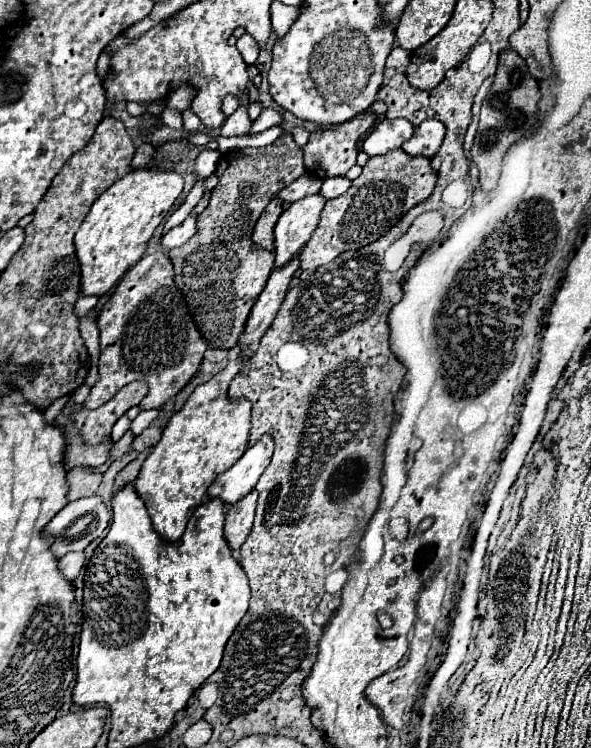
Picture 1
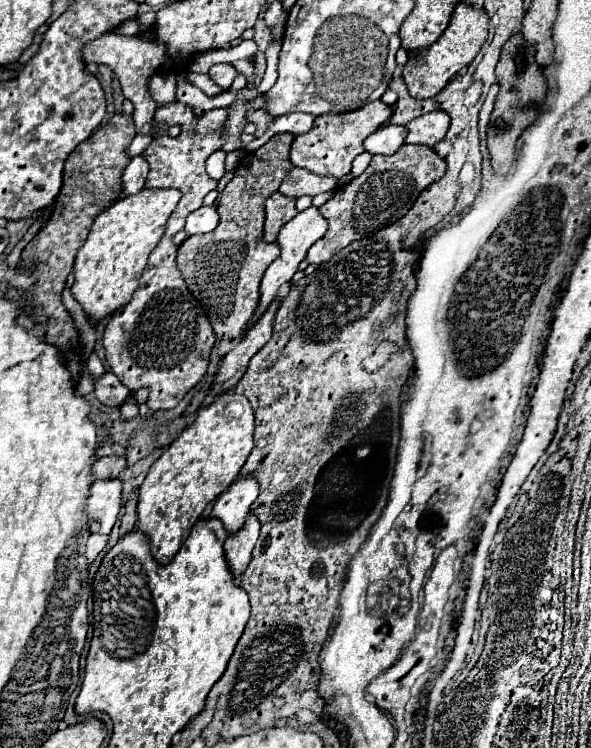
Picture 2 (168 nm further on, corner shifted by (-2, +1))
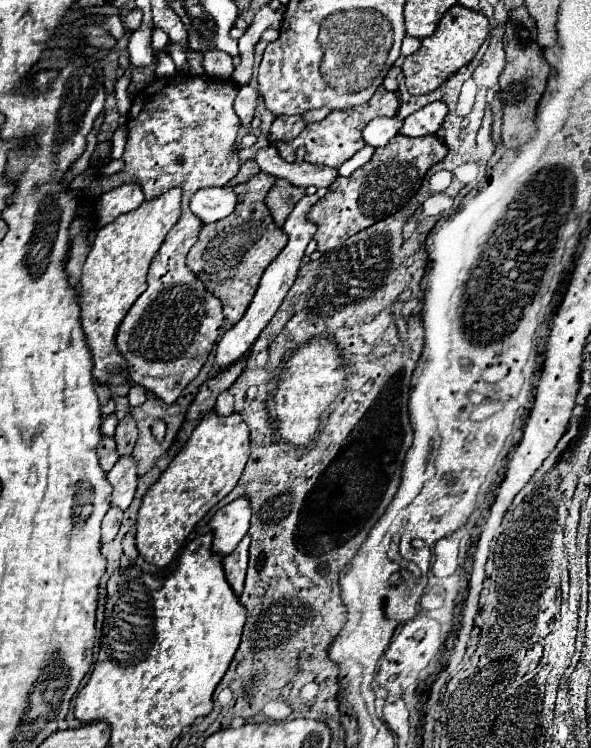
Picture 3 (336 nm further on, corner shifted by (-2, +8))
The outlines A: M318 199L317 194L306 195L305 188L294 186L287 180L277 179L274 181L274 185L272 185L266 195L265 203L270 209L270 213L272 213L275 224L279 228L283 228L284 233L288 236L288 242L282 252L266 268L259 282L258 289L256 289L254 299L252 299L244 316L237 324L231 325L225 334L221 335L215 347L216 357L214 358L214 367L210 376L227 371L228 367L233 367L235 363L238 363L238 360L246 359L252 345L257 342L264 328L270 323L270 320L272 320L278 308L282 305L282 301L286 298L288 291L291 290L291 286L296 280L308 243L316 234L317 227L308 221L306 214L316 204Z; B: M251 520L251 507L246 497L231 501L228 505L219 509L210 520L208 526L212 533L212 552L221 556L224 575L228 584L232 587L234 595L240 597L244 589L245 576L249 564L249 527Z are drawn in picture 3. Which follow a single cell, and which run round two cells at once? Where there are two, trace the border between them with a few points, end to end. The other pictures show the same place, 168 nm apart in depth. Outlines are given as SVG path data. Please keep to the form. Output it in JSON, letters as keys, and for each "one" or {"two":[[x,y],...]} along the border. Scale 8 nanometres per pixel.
{"A":{"two":[[305,195],[293,206],[283,223],[283,227]]},"B":{"two":[[248,534],[236,547],[222,559]]}}

